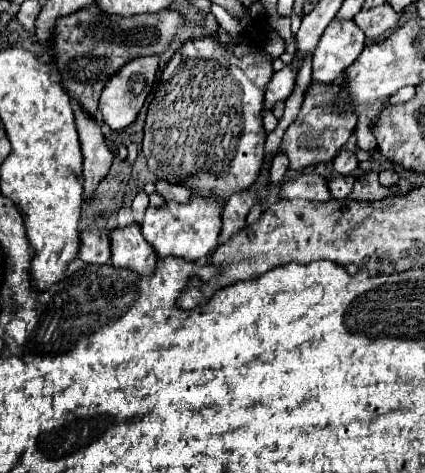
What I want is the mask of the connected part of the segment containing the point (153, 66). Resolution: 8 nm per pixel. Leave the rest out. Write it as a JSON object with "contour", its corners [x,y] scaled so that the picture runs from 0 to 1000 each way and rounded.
{"contour":[[[327,121],[327,125],[313,125],[308,133],[299,133],[294,142],[285,142],[285,150],[271,163],[261,163],[261,171],[252,175],[252,184],[242,188],[238,209],[233,209],[233,239],[238,239],[242,260],[252,260],[266,277],[285,277],[285,273],[304,268],[308,260],[318,260],[336,218],[346,214],[346,205],[360,188],[369,146],[374,146],[374,121]]]}

